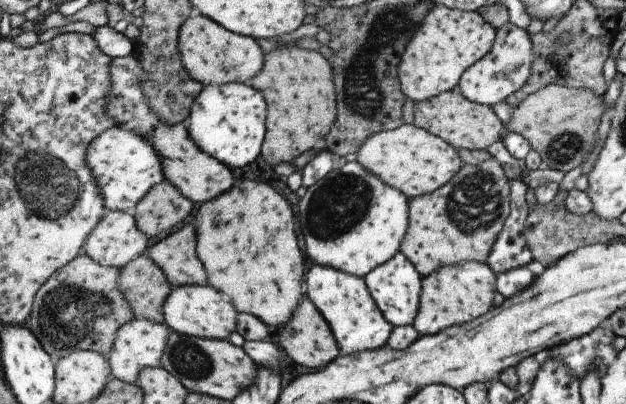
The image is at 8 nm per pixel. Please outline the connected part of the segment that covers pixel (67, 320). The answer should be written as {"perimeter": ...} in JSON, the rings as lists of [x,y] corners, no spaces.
{"perimeter":[[[78,254],[62,268],[55,270],[36,290],[31,311],[23,325],[36,337],[53,363],[75,350],[96,351],[105,356],[108,354],[116,330],[133,319],[131,308],[117,287],[118,273],[116,267],[100,266],[88,255]]]}

